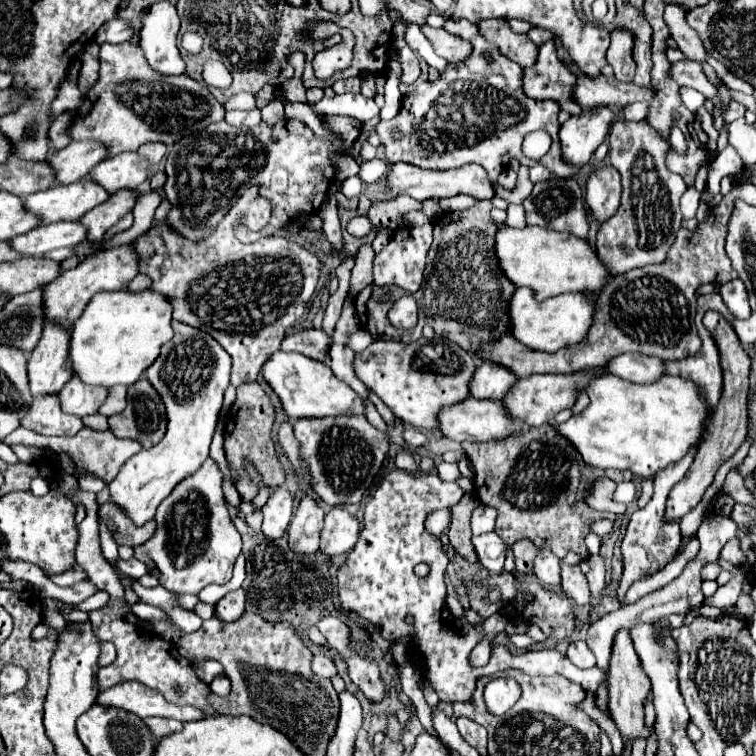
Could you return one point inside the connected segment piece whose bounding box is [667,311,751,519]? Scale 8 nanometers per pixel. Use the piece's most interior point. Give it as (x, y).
(728, 428)

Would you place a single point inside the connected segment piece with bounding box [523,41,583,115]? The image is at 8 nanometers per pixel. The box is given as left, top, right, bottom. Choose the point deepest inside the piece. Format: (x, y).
(548, 79)

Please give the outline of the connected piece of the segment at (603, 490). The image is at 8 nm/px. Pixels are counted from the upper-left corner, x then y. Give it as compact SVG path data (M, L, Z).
M597 477L597 481L593 481L591 493L585 497L585 503L597 511L611 511L611 513L623 515L625 505L615 503L613 493L615 493L615 481L611 481L607 477Z

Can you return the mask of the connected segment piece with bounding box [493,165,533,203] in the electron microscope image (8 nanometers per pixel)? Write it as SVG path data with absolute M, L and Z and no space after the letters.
M521 165L517 187L513 191L507 191L507 189L499 187L497 183L493 183L493 187L495 187L495 195L501 197L501 199L505 199L507 203L521 203L531 193L531 189L533 189L533 183L529 181L529 167Z

